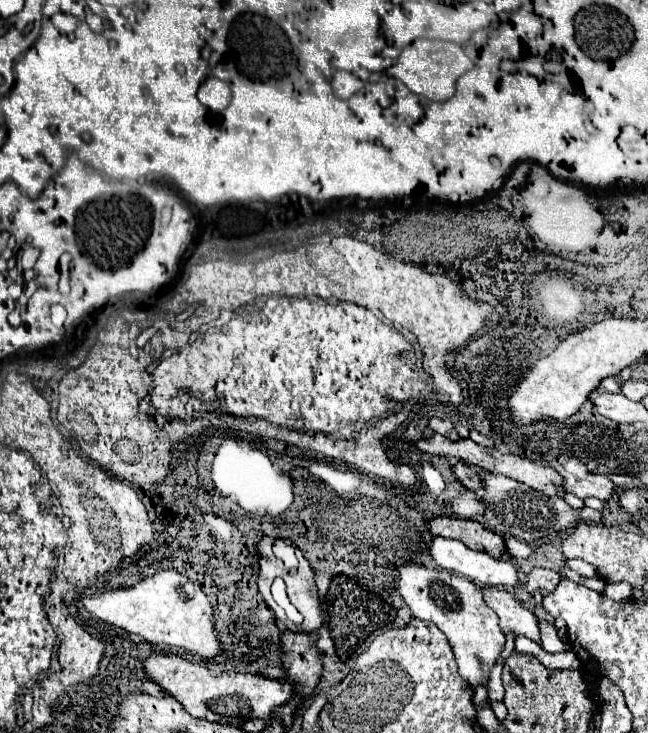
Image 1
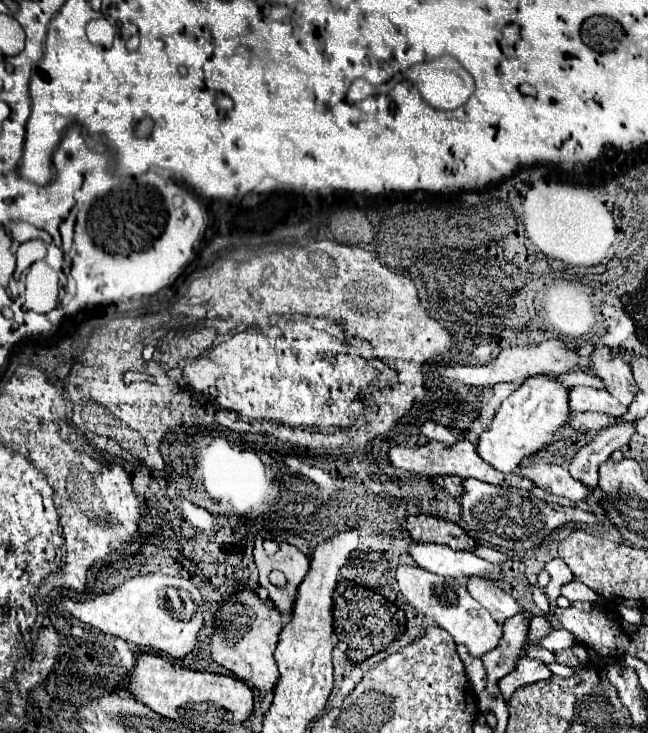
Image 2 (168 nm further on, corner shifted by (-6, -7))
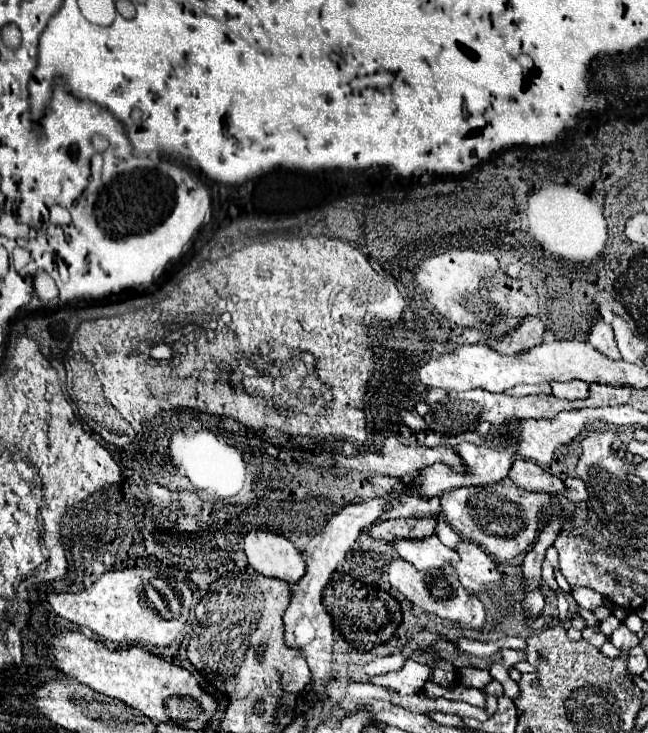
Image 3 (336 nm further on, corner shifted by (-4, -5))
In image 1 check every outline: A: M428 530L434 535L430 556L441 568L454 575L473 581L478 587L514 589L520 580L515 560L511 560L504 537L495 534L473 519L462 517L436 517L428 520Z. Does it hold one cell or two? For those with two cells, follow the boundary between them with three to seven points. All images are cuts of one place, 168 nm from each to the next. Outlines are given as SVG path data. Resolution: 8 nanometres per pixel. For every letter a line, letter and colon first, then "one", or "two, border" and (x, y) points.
A: two, border (434, 536), (441, 535), (458, 539), (468, 547), (484, 551), (494, 558), (510, 559)

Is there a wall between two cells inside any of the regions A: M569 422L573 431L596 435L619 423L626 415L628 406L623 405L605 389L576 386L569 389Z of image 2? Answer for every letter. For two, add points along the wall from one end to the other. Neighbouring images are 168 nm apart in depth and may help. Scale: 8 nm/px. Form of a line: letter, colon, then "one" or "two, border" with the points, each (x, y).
A: two, border (570, 412), (599, 411), (611, 417), (619, 418)

